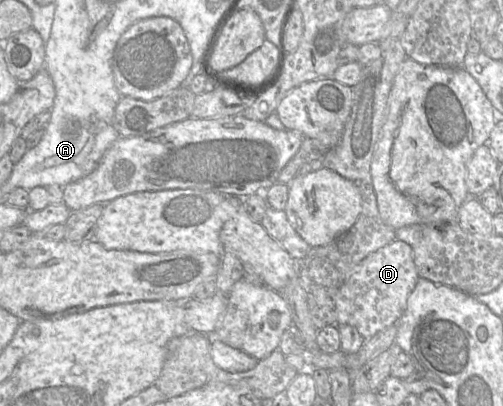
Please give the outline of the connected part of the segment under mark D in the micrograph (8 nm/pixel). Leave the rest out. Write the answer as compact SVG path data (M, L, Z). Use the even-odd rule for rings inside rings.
M395 239L368 255L355 267L347 282L341 286L335 295L336 325L351 325L364 339L371 338L399 320L418 279L412 247Z

